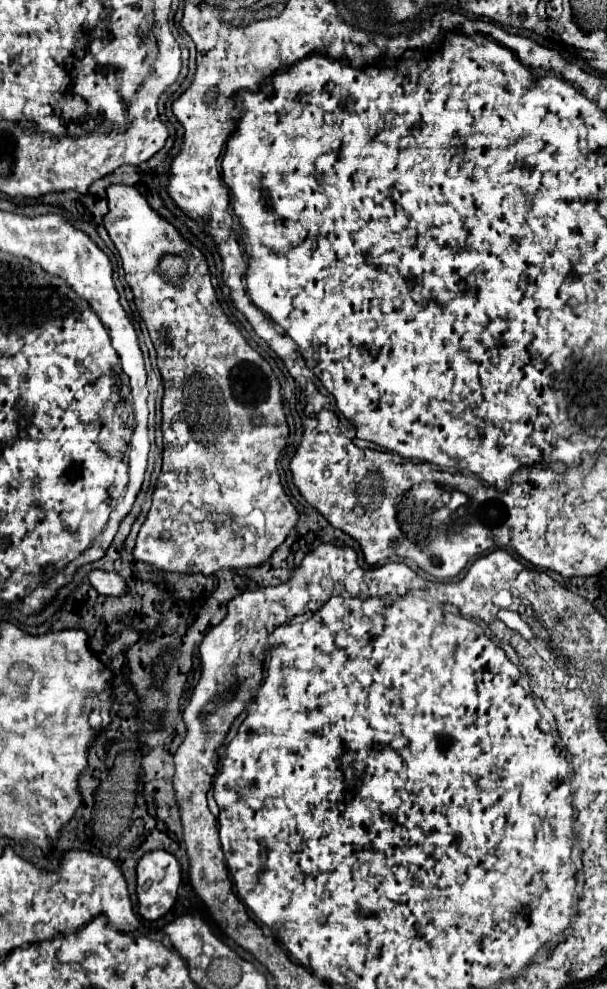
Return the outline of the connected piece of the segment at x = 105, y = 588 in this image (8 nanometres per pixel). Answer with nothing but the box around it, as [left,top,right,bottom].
[88,571,126,595]

